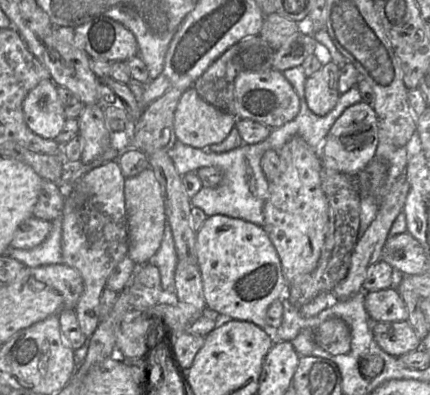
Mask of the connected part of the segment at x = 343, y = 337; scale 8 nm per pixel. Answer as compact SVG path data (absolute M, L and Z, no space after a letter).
M330 318L315 330L315 342L332 355L347 354L351 349L351 333L340 318Z

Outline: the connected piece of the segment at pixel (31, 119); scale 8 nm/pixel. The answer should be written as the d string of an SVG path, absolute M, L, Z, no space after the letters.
M51 78L42 80L27 94L22 109L27 126L45 139L55 140L66 121L64 105Z

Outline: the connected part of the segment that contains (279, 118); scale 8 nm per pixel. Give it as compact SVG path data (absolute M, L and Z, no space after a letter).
M242 71L234 84L235 108L238 119L249 119L277 128L293 120L300 109L300 99L281 71Z

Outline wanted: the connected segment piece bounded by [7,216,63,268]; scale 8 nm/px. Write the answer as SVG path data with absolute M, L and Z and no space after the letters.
M62 216L51 221L52 228L48 237L38 246L24 250L11 248L7 254L28 267L62 264Z

